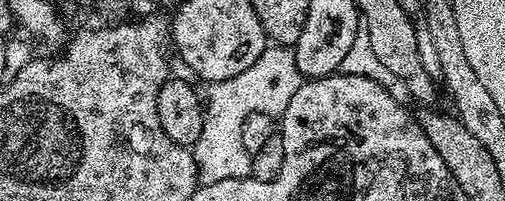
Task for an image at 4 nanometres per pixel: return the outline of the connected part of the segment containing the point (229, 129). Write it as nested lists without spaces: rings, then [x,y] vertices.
[[[273,44],[265,47],[262,55],[254,59],[251,67],[234,75],[234,79],[222,79],[207,86],[206,112],[202,123],[202,135],[198,135],[194,152],[196,154],[196,175],[200,185],[218,183],[222,179],[242,179],[252,176],[252,153],[250,145],[244,142],[244,124],[248,117],[261,113],[264,117],[283,118],[286,106],[294,91],[302,83],[296,54],[291,48]]]

